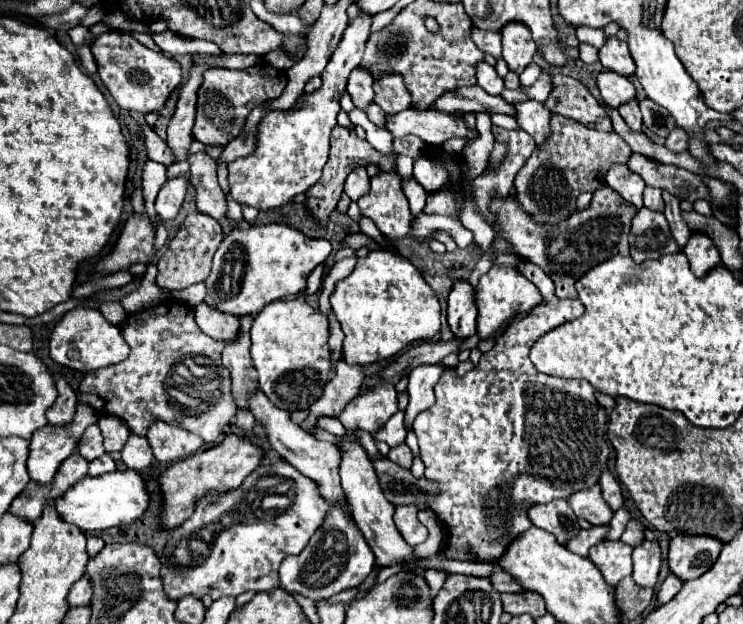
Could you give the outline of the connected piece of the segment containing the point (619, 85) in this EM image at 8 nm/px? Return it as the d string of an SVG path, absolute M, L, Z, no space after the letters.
M600 72L598 76L598 90L600 90L600 96L606 104L610 104L612 108L618 108L622 106L624 102L630 102L636 98L636 88L634 84L626 78L626 76L620 76L616 72Z

